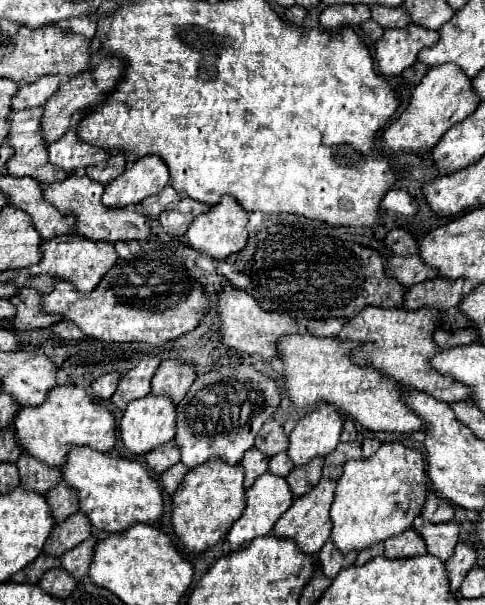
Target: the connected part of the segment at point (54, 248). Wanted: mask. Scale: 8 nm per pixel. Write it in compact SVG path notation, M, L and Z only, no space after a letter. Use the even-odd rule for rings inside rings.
M59 235L53 237L49 241L45 241L41 245L43 249L43 259L37 265L29 267L31 275L53 275L57 279L65 279L71 281L79 293L89 293L89 289L97 287L97 281L101 281L101 277L117 263L117 253L115 247L109 243L95 243L89 241L81 235Z

